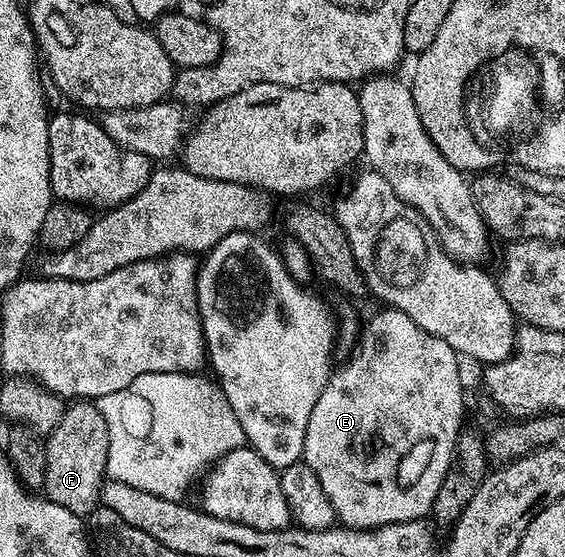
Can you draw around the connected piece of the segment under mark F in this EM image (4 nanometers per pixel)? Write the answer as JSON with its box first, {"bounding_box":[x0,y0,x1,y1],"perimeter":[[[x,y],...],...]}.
{"bounding_box":[44,399,108,519],"perimeter":[[[78,399],[67,404],[60,421],[44,441],[46,448],[46,481],[44,495],[52,503],[66,507],[85,519],[99,504],[100,488],[106,477],[108,433],[104,415],[90,399]]]}

